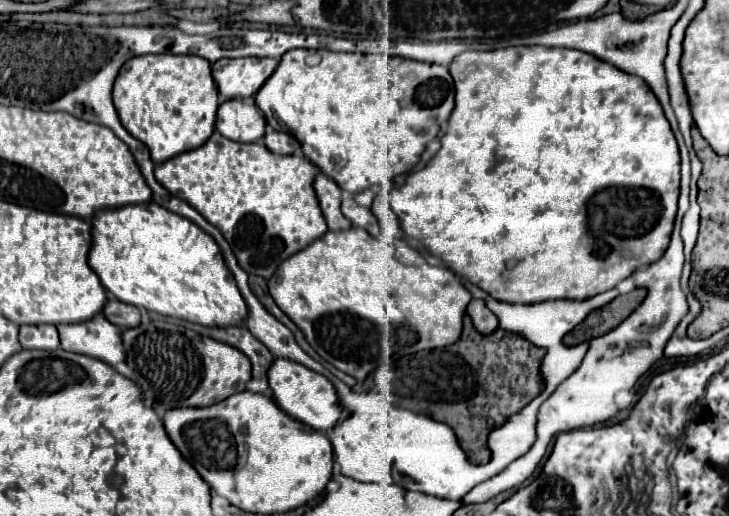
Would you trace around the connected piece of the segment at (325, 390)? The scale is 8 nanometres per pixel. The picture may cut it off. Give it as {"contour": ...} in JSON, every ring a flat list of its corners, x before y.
{"contour":[[273,359,269,371,267,371,267,381,273,391,275,403,293,419,307,423,313,429,327,431,335,427,343,419,343,407,339,405,339,397,331,385,331,381,301,363,289,361,289,359]]}

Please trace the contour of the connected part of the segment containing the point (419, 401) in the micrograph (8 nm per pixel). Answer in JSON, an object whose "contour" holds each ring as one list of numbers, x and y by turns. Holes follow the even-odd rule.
{"contour":[[465,317,461,339,457,343,423,353,419,365,409,361,407,407,435,421,447,423,455,431,469,461,487,463,491,459,487,435,543,391,543,379,539,375,543,353,543,349,503,329,495,329,491,335,481,335,473,329,471,319],[449,361,455,361,455,365,449,365]]}

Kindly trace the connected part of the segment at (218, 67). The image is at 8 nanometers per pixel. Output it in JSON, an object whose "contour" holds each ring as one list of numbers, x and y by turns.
{"contour":[[241,57,241,59,219,59,213,65,213,79,219,93,225,99,251,97,275,71,275,59]]}

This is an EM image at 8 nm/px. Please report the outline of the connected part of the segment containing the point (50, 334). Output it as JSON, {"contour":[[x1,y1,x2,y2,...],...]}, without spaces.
{"contour":[[21,325,19,343,23,349,59,349,59,333,53,325]]}

